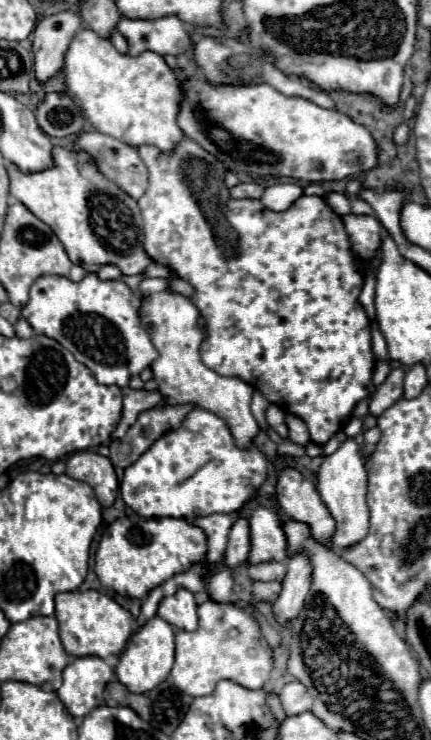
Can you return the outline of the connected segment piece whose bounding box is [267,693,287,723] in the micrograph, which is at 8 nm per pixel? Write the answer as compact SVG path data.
M267 693L267 707L269 707L269 711L275 715L275 719L281 723L287 715L285 715L285 711L281 709L281 703L279 703L279 695L277 693Z

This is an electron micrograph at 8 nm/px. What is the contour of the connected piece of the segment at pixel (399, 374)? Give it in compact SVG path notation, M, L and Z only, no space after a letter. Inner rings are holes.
M391 369L387 379L377 387L375 395L371 397L369 403L369 413L373 417L379 417L387 407L391 407L393 403L397 403L403 395L403 377L405 371L403 369Z

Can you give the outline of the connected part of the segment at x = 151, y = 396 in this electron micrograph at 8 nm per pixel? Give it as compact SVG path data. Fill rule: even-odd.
M123 387L121 393L123 393L123 411L121 411L121 421L113 431L113 439L121 439L121 435L125 435L125 431L135 423L141 411L165 403L159 391L143 391L143 389L135 391L131 387Z

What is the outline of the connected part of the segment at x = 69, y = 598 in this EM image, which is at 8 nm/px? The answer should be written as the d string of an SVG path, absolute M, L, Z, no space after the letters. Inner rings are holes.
M71 591L59 593L55 597L55 617L59 621L59 637L67 651L73 657L97 655L107 659L111 655L119 655L133 633L133 617L127 609L115 603L109 595L99 591Z

